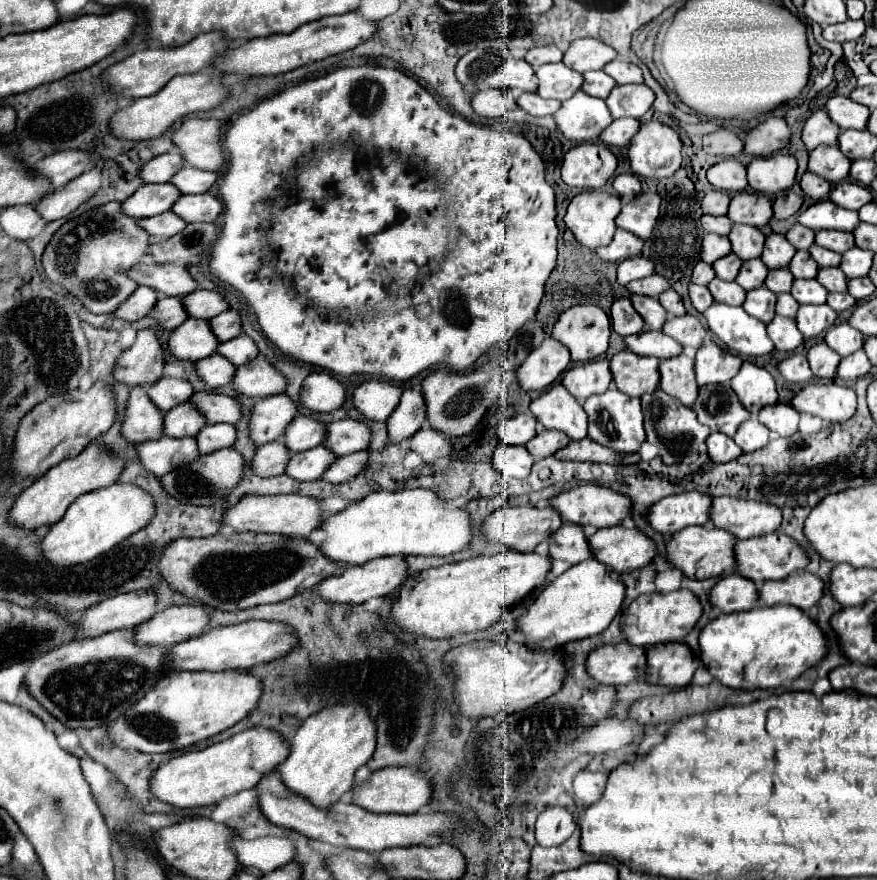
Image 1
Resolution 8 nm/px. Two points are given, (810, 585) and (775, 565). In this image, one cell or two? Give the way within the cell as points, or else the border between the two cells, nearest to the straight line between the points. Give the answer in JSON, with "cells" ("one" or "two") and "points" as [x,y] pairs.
{"cells":"two","points":[[759,585],[770,580],[786,579],[786,576],[789,576],[793,571],[803,570]]}

